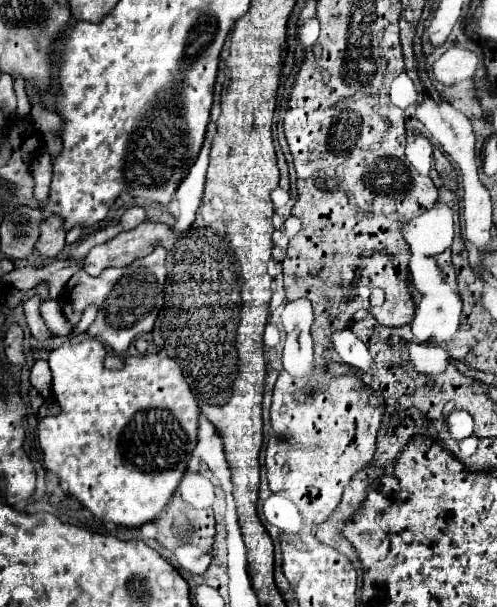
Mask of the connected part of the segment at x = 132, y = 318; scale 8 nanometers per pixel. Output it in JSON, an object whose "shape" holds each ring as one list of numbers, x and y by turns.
{"shape":[[159,247,151,255,133,261,123,269,105,269,101,275,91,277,85,271,77,271,65,285,59,295,59,305,67,321,77,327,83,311,89,305,97,307,95,321,87,327,87,335,103,341,115,353,125,353,129,345,141,335,149,333,155,325,155,319,163,307,163,289,165,289,165,249]]}

